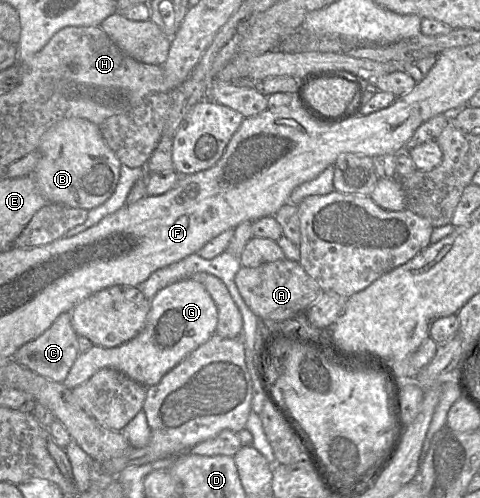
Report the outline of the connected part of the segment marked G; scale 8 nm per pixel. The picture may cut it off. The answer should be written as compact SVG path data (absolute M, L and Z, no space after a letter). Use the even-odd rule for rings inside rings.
M184 279L161 289L150 301L144 329L133 339L116 347L93 346L80 353L63 384L69 388L83 384L102 368L112 368L145 387L161 379L216 332L218 310L206 288L198 281Z

